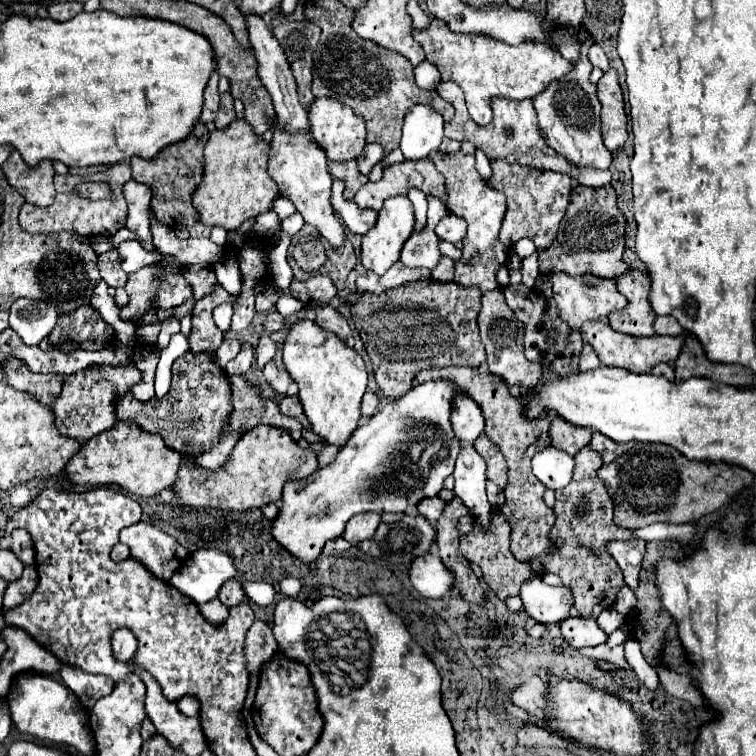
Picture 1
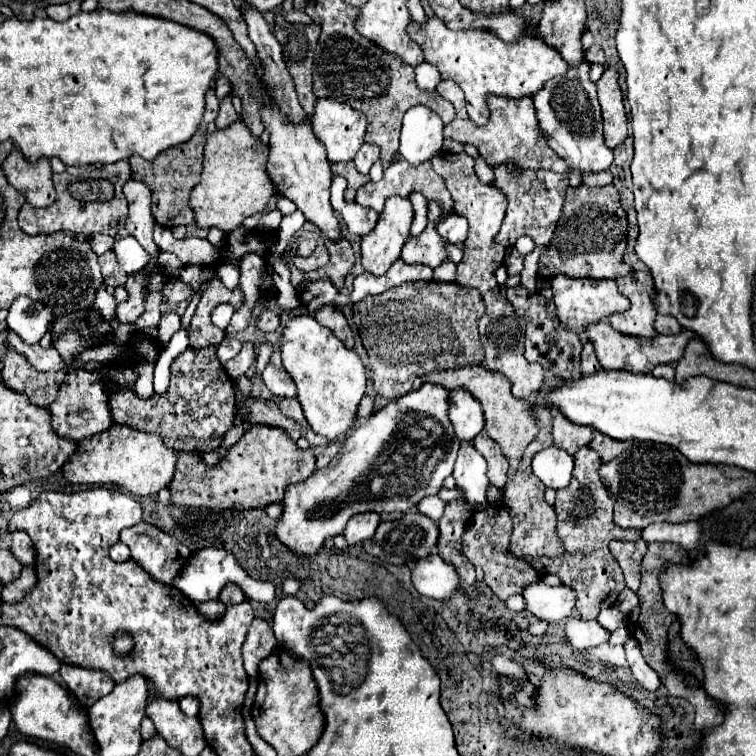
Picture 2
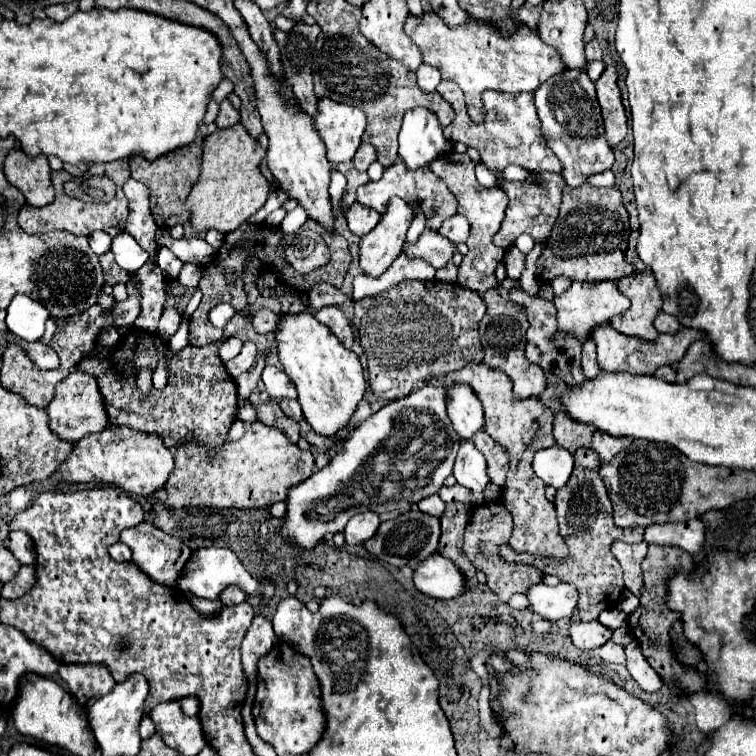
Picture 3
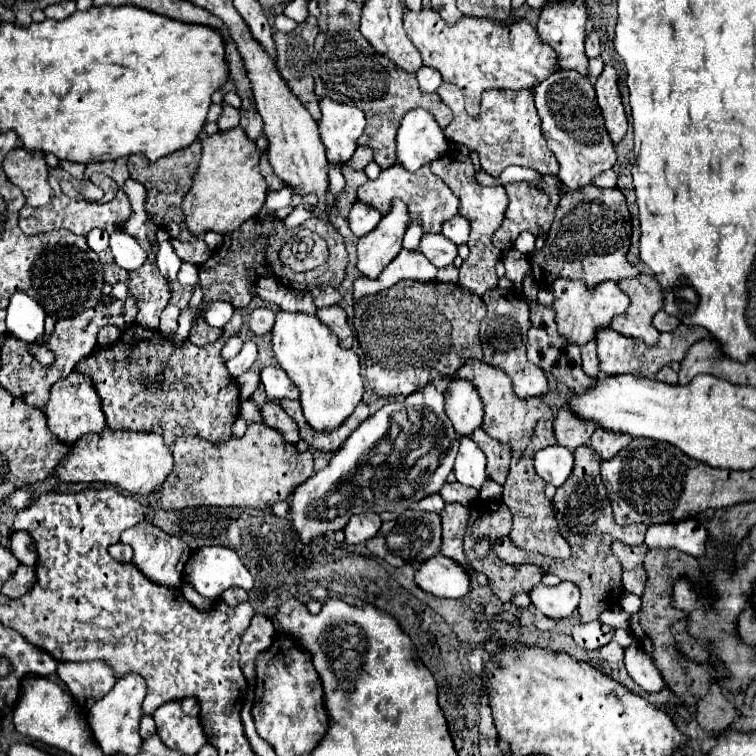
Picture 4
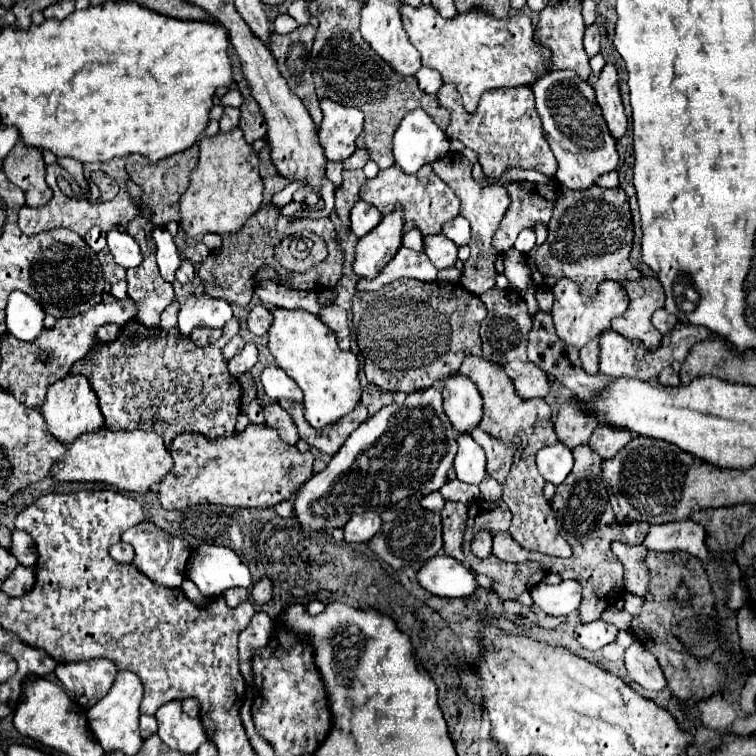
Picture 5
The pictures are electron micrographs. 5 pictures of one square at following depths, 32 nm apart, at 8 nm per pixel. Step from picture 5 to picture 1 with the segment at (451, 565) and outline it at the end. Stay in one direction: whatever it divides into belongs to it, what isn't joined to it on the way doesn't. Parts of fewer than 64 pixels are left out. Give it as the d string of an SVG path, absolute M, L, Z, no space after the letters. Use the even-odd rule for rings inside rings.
M434 554L416 558L410 566L410 578L424 578L424 584L430 584L430 590L436 590L436 596L444 596L452 586L452 572L446 570L442 560Z

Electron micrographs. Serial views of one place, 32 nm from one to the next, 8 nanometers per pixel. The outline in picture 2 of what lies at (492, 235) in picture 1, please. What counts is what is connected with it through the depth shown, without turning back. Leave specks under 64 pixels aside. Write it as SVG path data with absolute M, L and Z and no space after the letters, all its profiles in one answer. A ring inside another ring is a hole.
M460 152L460 154L434 154L430 162L446 182L446 188L452 196L454 214L464 216L470 224L468 238L464 240L464 258L456 266L458 268L456 270L456 282L462 284L462 286L478 288L480 292L494 290L498 286L494 272L504 264L504 256L506 256L506 248L498 246L494 242L494 238L500 230L500 224L504 220L506 196L498 188L486 186L478 180L478 176L474 172L474 158L464 154L464 152Z

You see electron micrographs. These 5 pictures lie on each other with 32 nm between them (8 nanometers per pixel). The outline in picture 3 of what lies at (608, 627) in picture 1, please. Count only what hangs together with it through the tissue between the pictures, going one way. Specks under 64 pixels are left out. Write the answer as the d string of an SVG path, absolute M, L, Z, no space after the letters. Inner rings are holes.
M606 608L606 610L598 616L598 622L604 624L606 628L610 628L610 630L626 628L626 626L628 626L628 614L624 614L624 612L618 610L618 608Z

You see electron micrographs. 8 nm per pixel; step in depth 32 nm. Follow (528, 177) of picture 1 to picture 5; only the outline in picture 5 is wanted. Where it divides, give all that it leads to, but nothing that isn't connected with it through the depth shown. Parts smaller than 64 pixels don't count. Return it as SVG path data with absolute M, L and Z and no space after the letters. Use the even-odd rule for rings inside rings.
M512 182L506 184L510 196L510 208L496 230L492 244L502 254L514 246L516 236L524 228L536 228L536 224L548 224L556 202L556 184L530 184Z

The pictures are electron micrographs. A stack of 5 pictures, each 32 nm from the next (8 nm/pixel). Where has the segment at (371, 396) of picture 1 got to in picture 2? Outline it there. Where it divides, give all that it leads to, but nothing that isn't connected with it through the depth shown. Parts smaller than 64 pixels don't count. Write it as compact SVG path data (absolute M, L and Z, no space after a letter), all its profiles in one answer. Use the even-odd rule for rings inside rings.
M366 394L366 396L362 398L362 402L360 402L358 418L360 418L360 420L364 420L364 418L372 416L372 412L374 412L374 396L372 396L372 394Z

